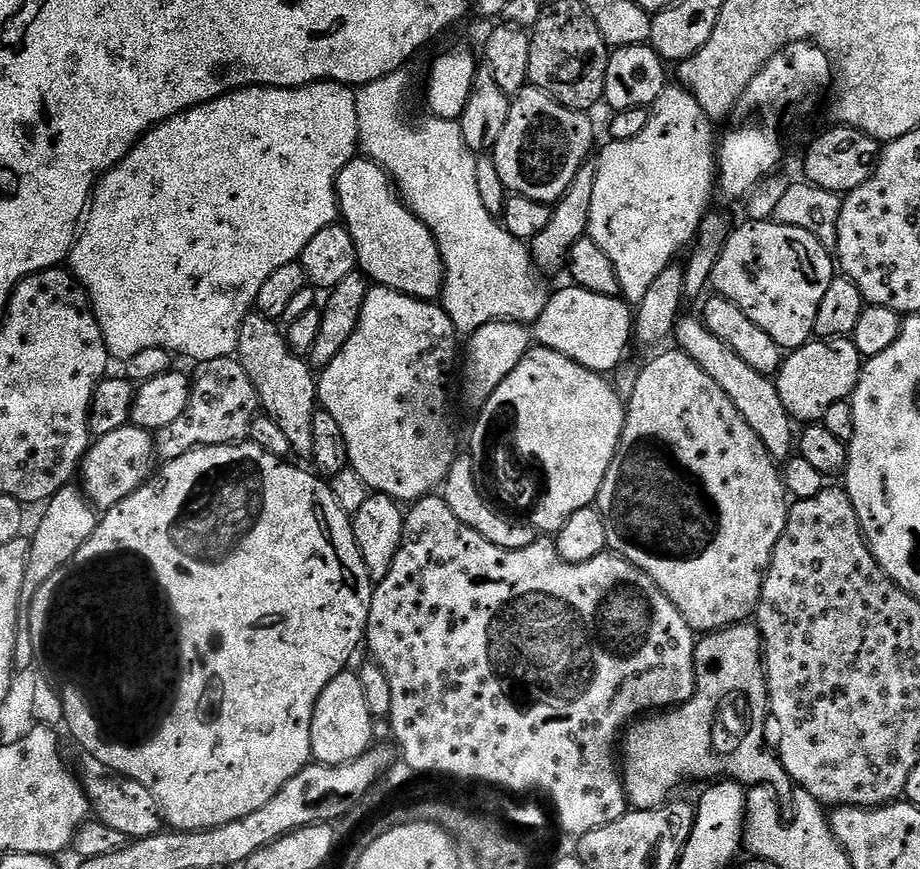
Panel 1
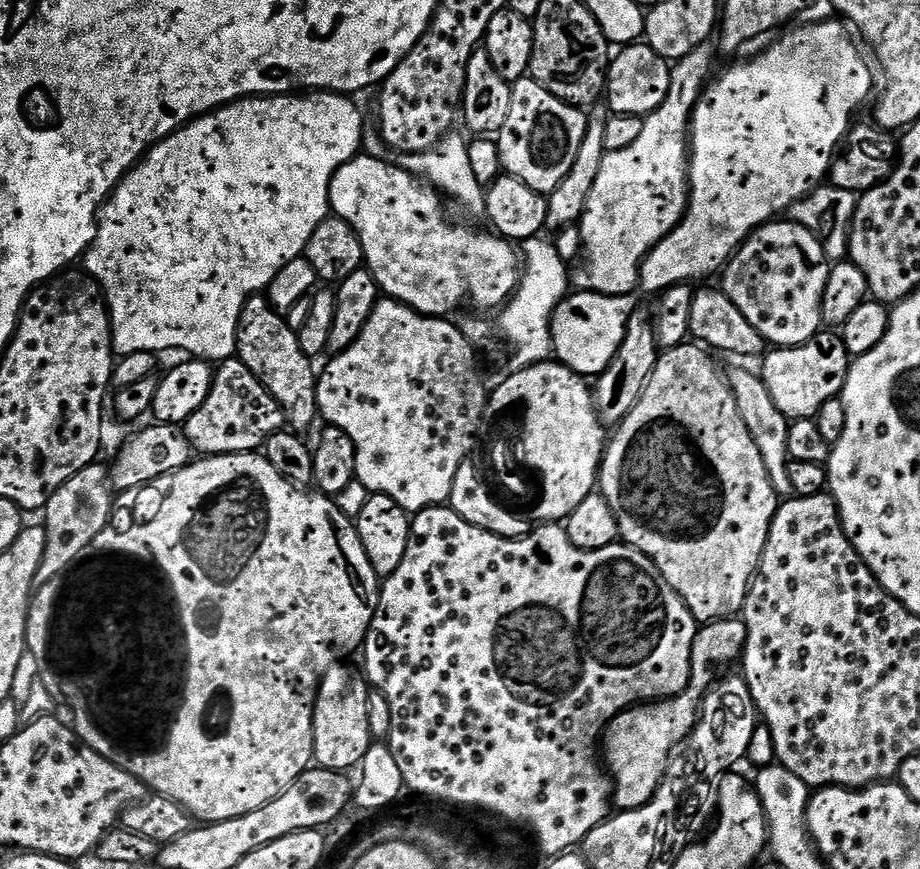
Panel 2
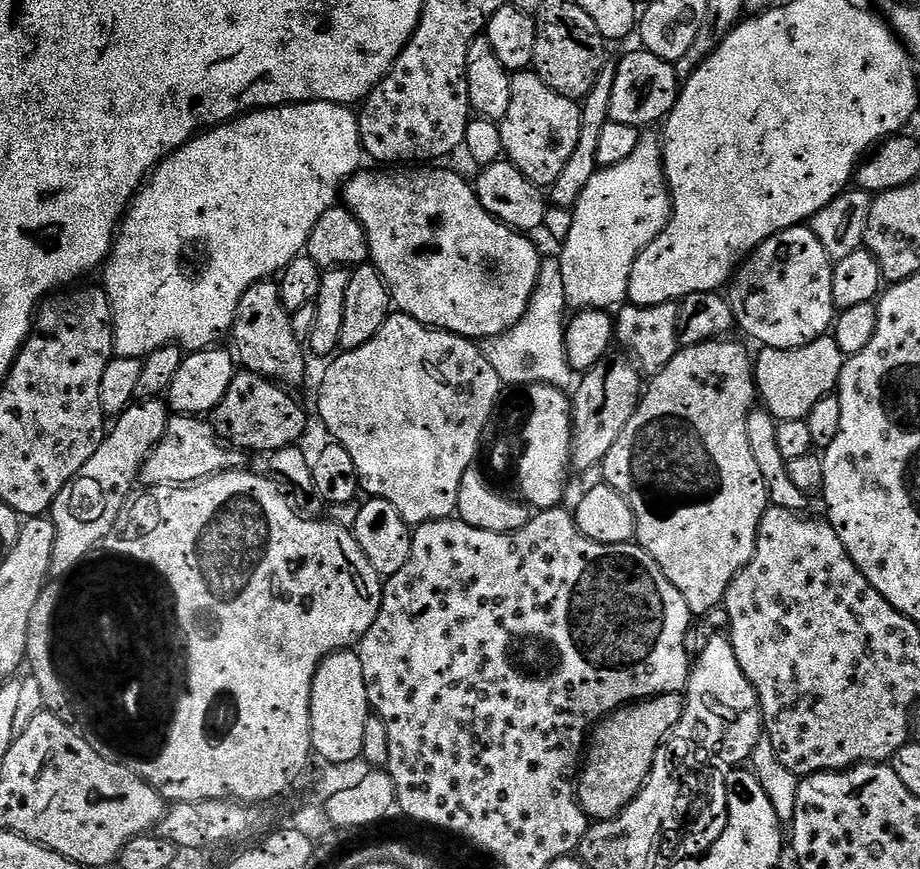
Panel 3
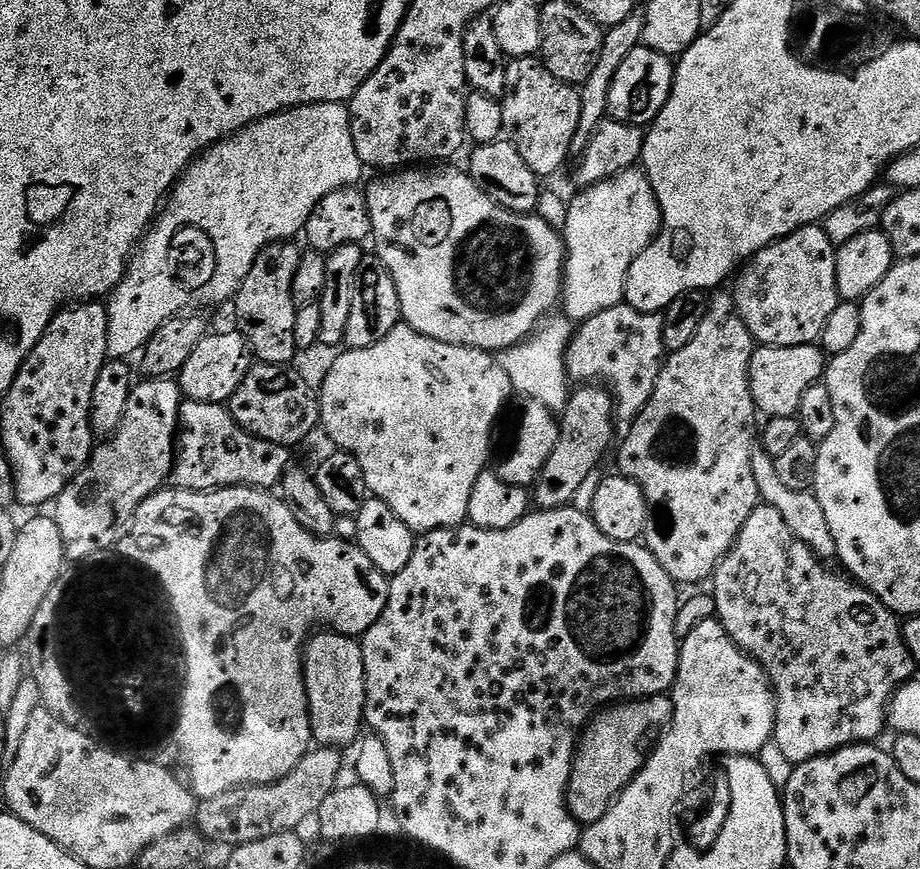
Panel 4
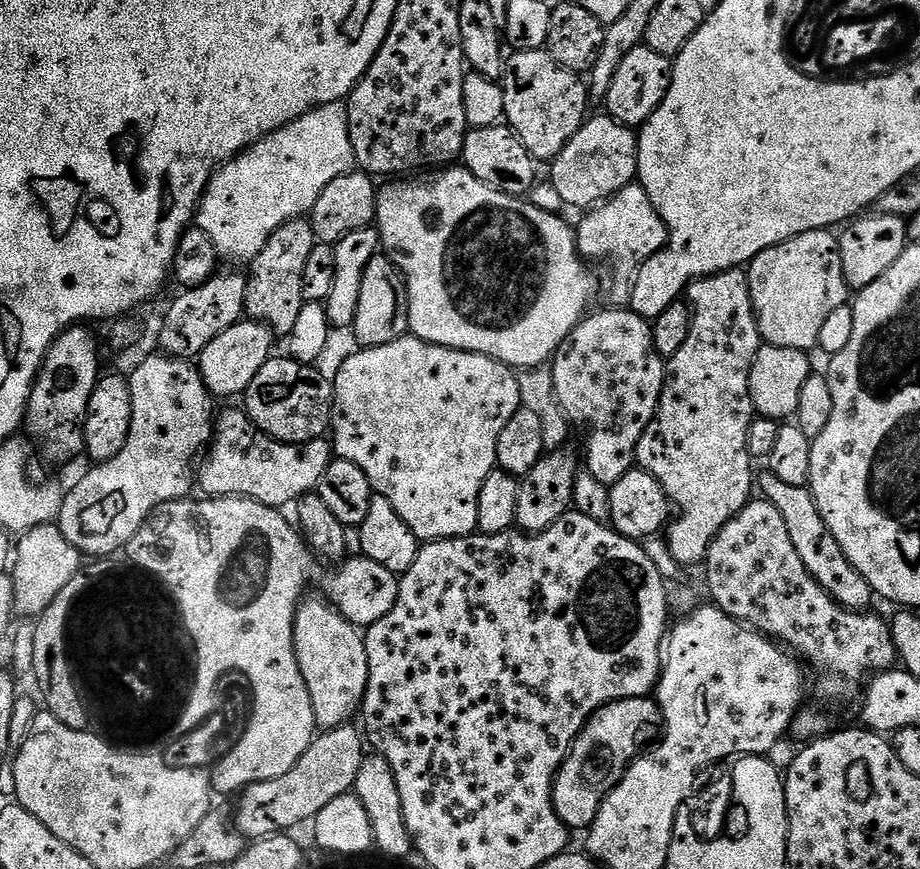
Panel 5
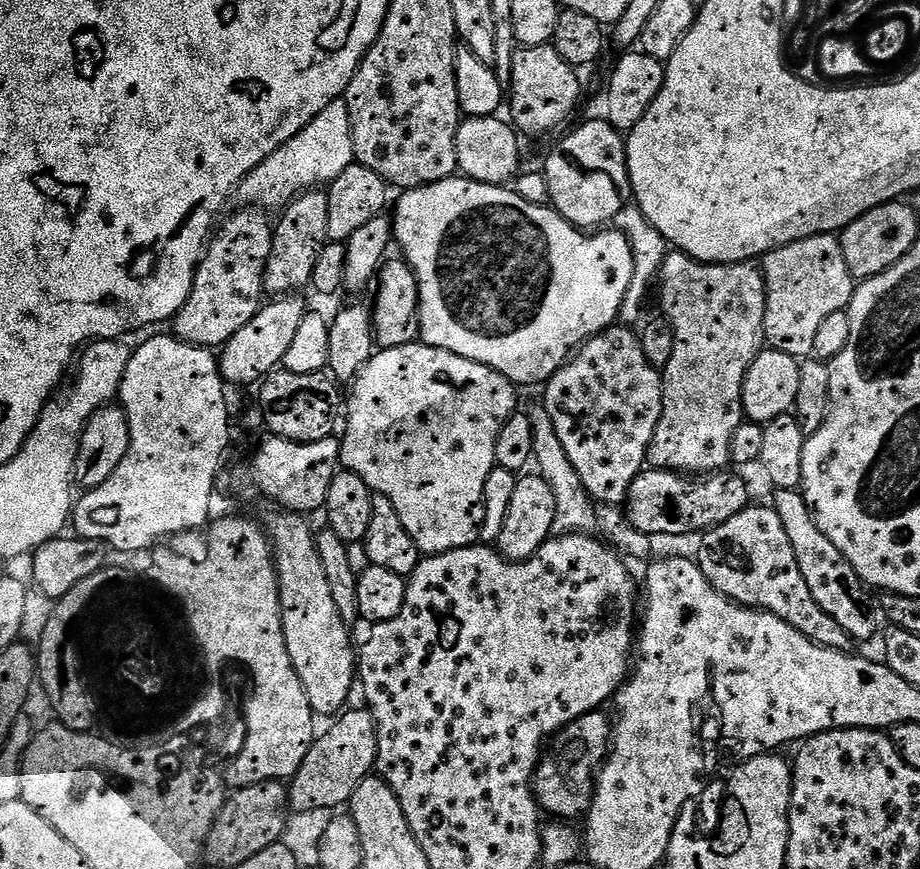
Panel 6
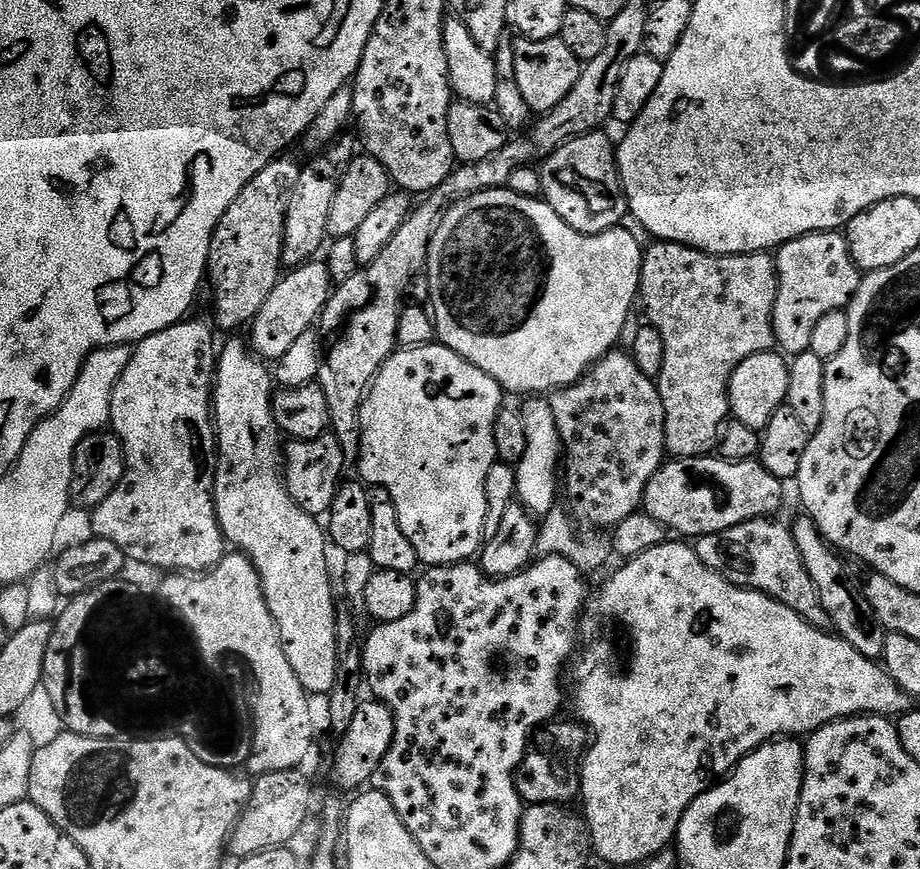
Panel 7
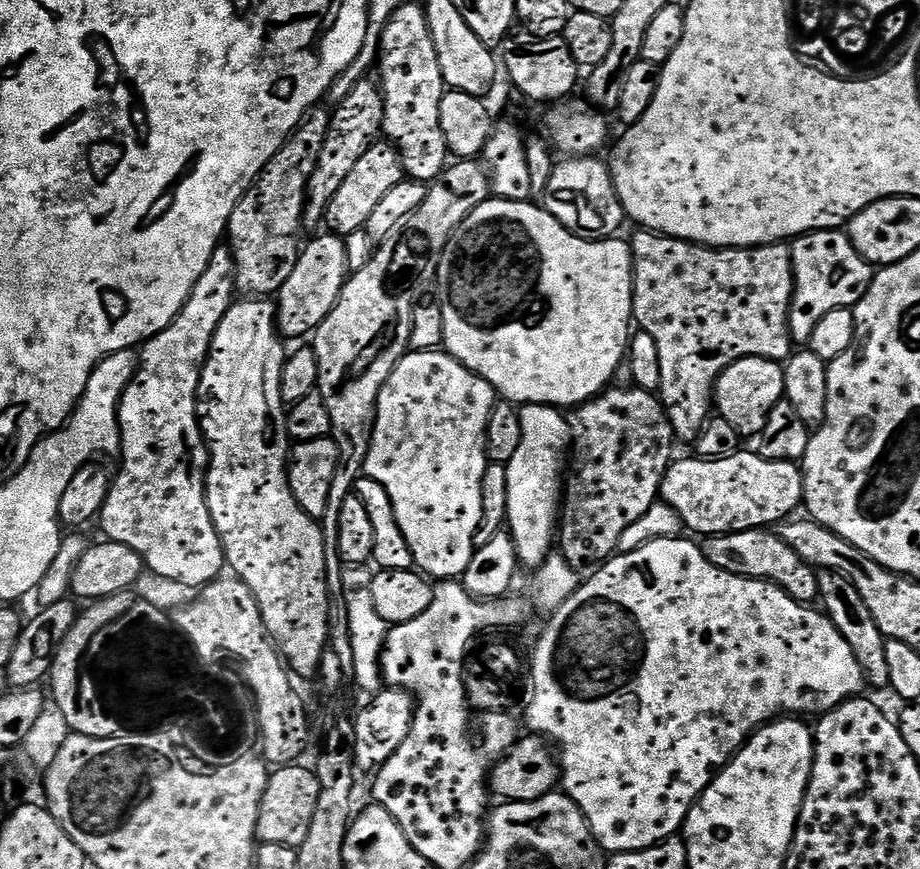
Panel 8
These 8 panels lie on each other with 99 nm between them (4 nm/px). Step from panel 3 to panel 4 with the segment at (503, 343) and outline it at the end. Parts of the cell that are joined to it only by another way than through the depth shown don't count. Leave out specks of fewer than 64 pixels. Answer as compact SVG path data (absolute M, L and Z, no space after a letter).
M552 314L528 339L499 353L500 365L502 370L506 370L506 378L510 378L513 393L534 402L542 402L542 406L554 413L563 413L570 395L570 381L564 359L568 353L568 344L572 341L573 331L573 321L567 316Z

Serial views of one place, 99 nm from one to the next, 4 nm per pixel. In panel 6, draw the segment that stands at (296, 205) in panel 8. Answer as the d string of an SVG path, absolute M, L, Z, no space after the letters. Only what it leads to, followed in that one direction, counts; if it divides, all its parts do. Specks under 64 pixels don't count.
M244 206L239 209L224 225L221 223L215 229L210 243L197 267L196 277L192 283L190 294L178 310L178 314L171 321L171 331L176 339L193 344L199 348L223 349L225 344L258 314L265 299L264 275L266 274L266 262L270 258L270 246L272 245L273 221L268 221L269 213L255 206Z

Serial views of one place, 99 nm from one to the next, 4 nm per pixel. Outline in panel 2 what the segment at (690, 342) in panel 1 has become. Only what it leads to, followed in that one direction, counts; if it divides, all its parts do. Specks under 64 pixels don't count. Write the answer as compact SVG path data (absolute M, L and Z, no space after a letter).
M736 368L727 373L728 385L734 394L734 402L738 402L738 414L742 414L742 422L746 422L746 430L750 430L750 438L754 438L754 446L762 453L762 462L766 462L766 474L774 486L777 496L788 498L793 495L790 486L790 470L788 469L788 447L790 446L790 421L778 406L774 406L774 398L770 398L770 390L766 390L763 375L751 372L748 368Z

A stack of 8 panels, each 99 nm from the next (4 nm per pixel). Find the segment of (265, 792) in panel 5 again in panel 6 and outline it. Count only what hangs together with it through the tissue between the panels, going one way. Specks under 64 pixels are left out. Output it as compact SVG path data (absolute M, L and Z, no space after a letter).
M353 707L343 714L335 717L333 728L328 728L324 736L317 735L312 741L312 748L306 754L302 766L296 771L296 775L290 781L290 808L293 813L312 810L326 810L340 808L351 801L354 790L358 790L358 782L362 782L375 769L376 755L378 754L378 738L376 737L376 723L372 713L367 707Z

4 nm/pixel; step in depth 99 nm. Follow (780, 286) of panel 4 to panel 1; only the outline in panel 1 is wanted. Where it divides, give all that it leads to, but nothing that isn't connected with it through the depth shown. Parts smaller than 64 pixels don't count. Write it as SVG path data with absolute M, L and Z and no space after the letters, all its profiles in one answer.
M748 220L744 225L733 227L728 235L726 246L722 246L718 262L714 266L711 287L715 295L724 296L754 326L762 326L774 342L785 350L800 348L813 339L818 318L818 306L826 290L830 290L834 279L834 256L829 249L814 238L814 234L806 234L806 230L798 230L794 226L782 226L772 220Z

